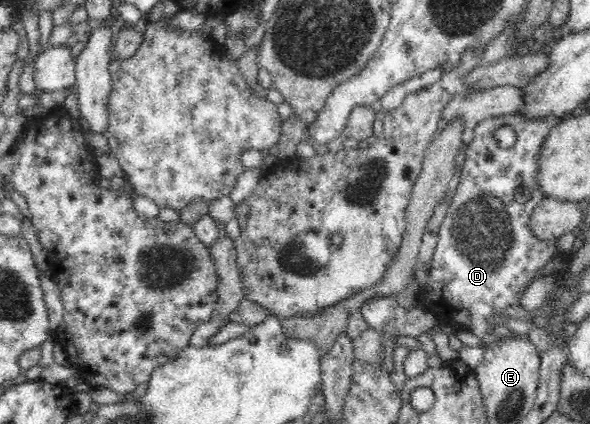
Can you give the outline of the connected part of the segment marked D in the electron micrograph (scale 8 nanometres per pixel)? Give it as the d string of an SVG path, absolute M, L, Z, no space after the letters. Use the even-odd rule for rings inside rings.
M516 113L487 117L478 123L465 151L456 191L448 197L450 205L437 234L430 269L419 262L413 269L416 273L413 276L419 289L422 289L419 291L420 304L437 315L439 324L474 333L483 343L482 350L498 343L498 337L492 334L492 328L508 321L508 317L500 315L500 310L520 303L526 287L538 278L540 269L544 269L546 263L556 256L554 249L558 238L542 240L534 236L529 222L535 207L545 198L538 184L538 153L542 151L548 133L558 122L554 116L526 118ZM501 125L509 125L517 136L515 144L506 149L500 148L494 140L494 132Z

